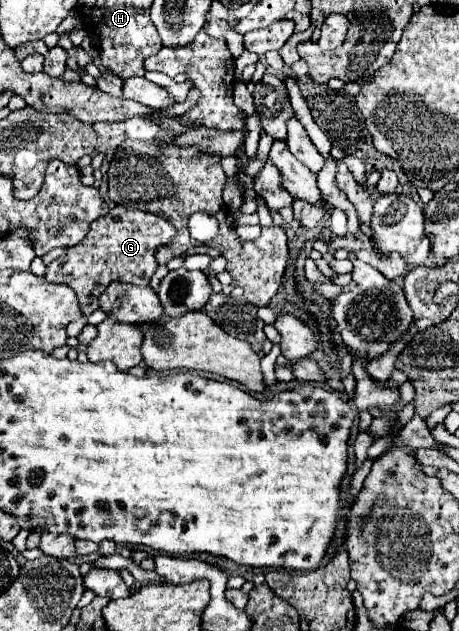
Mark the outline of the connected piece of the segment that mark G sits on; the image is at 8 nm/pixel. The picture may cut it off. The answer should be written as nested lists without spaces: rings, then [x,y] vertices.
[[[115,205],[105,217],[93,221],[87,237],[81,243],[69,247],[63,257],[47,265],[45,279],[73,287],[81,311],[89,315],[99,309],[99,295],[109,287],[111,281],[119,279],[127,283],[147,285],[157,269],[155,249],[163,243],[169,243],[173,235],[175,227],[167,223],[161,215]]]

